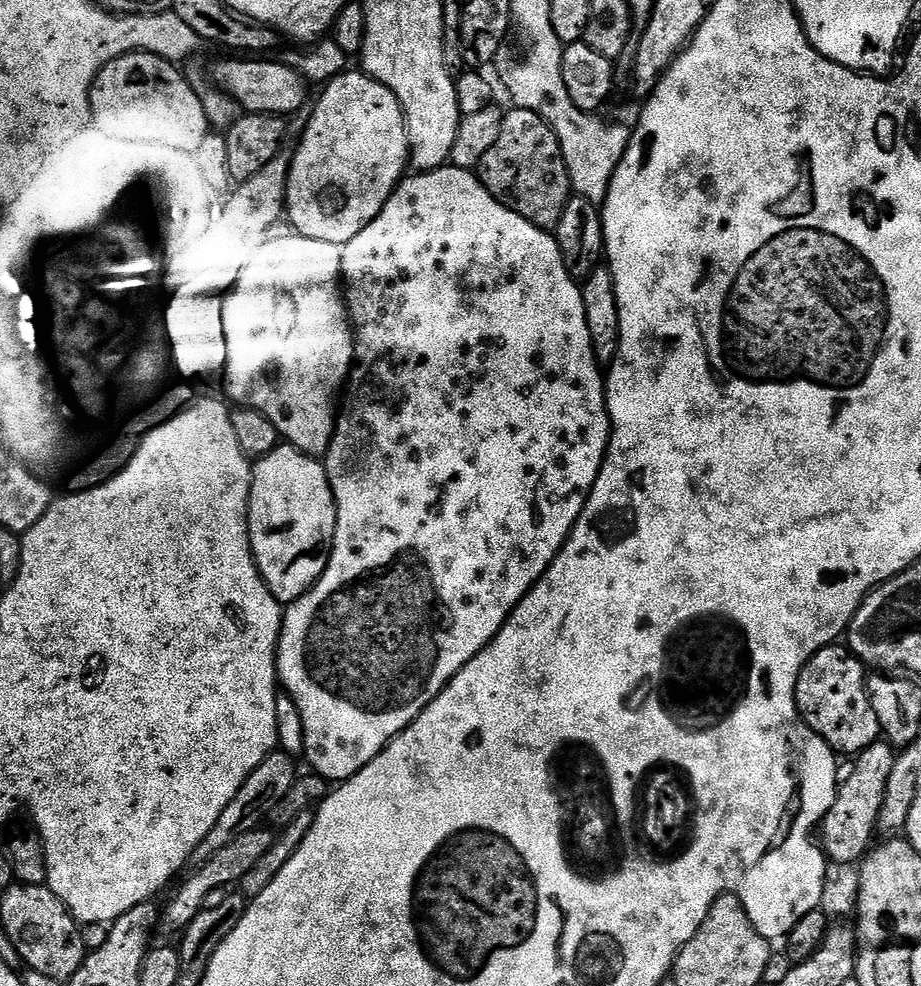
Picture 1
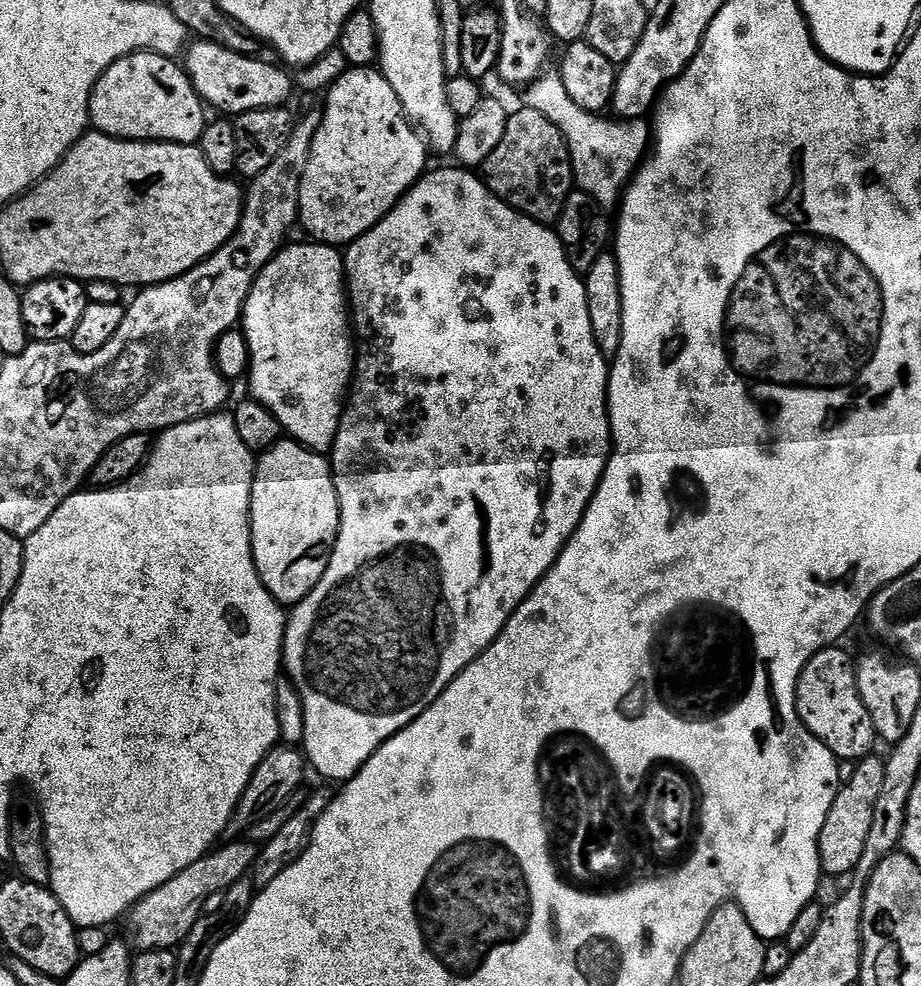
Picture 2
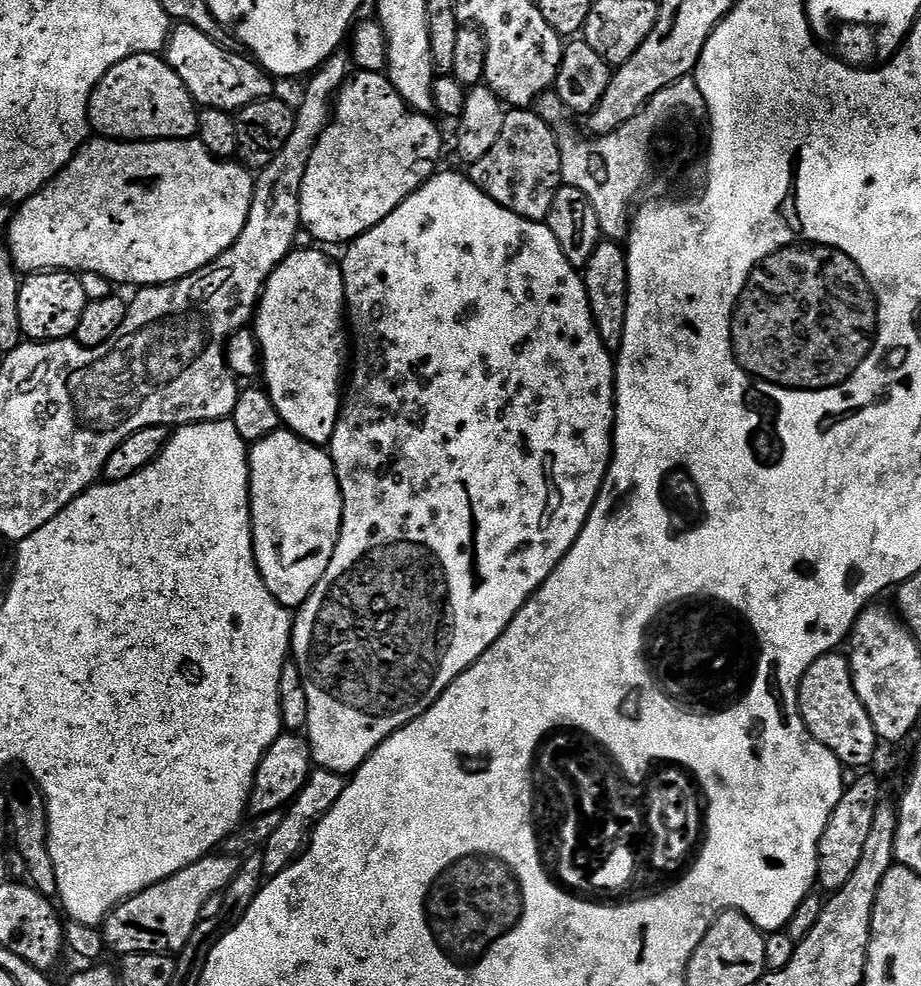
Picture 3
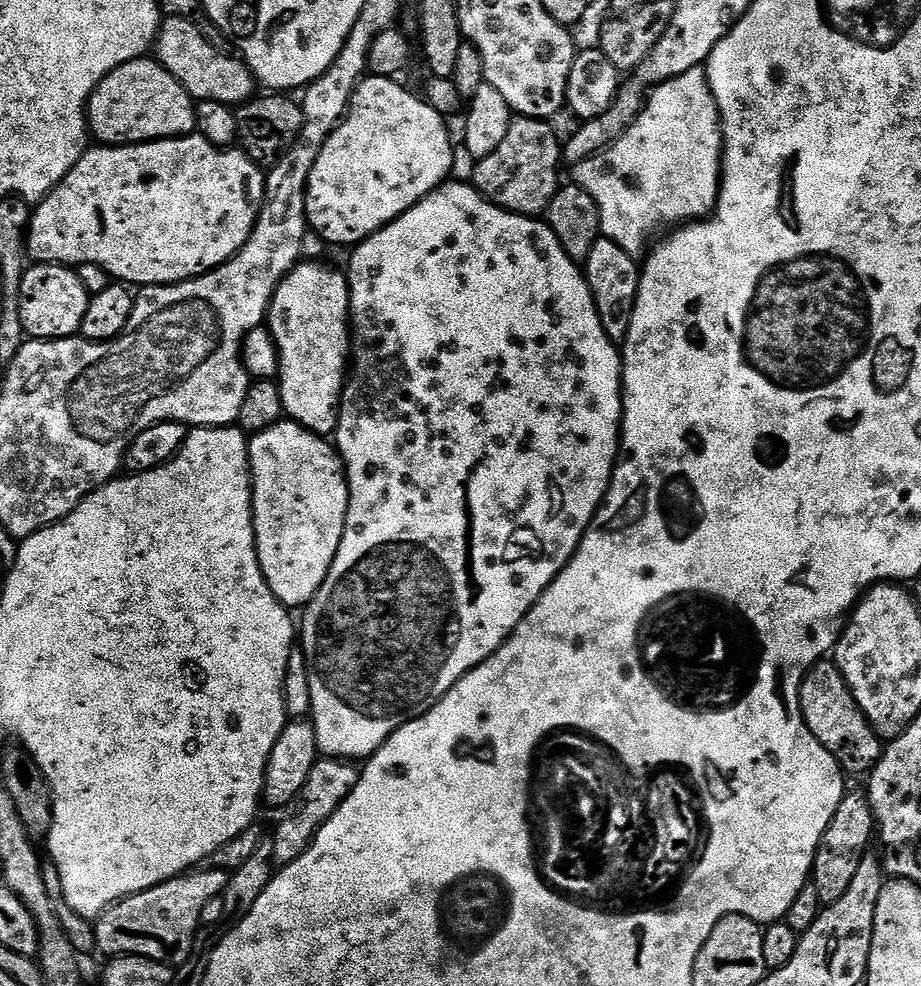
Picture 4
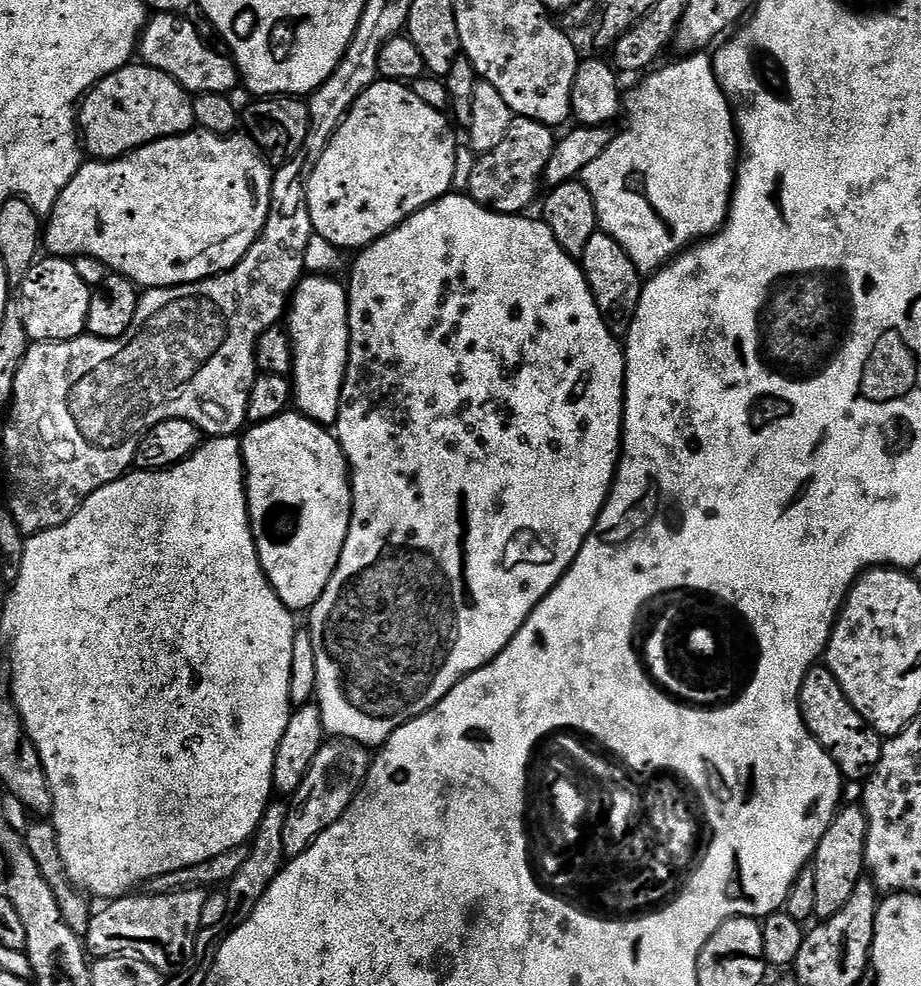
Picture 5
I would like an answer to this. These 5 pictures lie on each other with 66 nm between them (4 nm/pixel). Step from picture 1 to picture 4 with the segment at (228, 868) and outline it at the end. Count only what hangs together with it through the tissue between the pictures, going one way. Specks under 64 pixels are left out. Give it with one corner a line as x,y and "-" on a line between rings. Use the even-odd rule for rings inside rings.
211,866
203,870
189,870
150,890
119,900
95,921
97,949
101,953
104,951
108,958
141,956
173,966
185,964
192,953
192,945
196,943
196,934
202,927
202,910
206,902
223,897
228,877
229,873

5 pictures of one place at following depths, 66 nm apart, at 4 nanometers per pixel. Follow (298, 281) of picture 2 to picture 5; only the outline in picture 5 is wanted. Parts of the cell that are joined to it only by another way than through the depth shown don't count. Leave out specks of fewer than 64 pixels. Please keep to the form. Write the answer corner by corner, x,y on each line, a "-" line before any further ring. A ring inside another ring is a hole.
305,275
292,293
286,312
288,337
292,339
292,395
295,411
325,426
335,425
340,413
344,375
348,372
348,293
339,279

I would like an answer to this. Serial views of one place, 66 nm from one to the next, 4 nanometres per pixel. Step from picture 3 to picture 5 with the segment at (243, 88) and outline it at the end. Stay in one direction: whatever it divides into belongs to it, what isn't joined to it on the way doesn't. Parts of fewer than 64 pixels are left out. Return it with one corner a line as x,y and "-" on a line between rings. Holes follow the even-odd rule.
173,12
155,13
140,33
139,59
154,70
170,74
170,78
174,78
190,94
235,93
236,84
238,88
241,83
235,60
223,51
215,52
188,19
187,15
176,16

